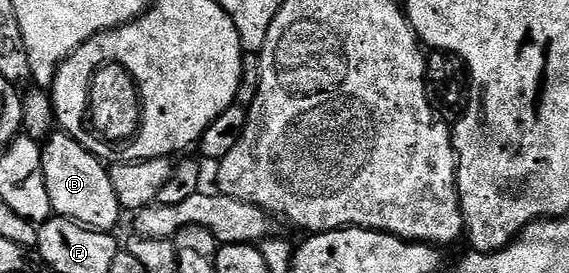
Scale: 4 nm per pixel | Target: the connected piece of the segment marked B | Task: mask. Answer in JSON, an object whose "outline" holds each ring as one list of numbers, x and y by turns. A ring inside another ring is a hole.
{"outline":[[63,131,53,132,43,142,40,154,53,214,97,231,115,230,122,210,118,203,118,195,114,195,114,183,110,183,105,162,86,151,84,145]]}

